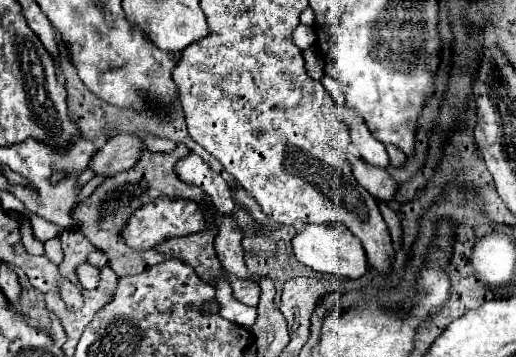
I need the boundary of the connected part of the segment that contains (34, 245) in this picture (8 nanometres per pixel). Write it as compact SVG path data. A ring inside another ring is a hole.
M22 215L22 221L24 221L24 227L20 227L20 233L22 233L22 241L24 241L24 247L34 253L34 255L42 255L44 253L44 245L32 235L32 227L30 227L30 221Z

